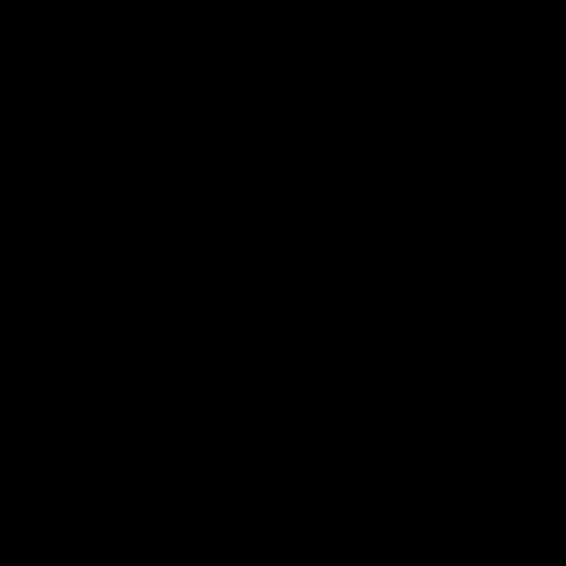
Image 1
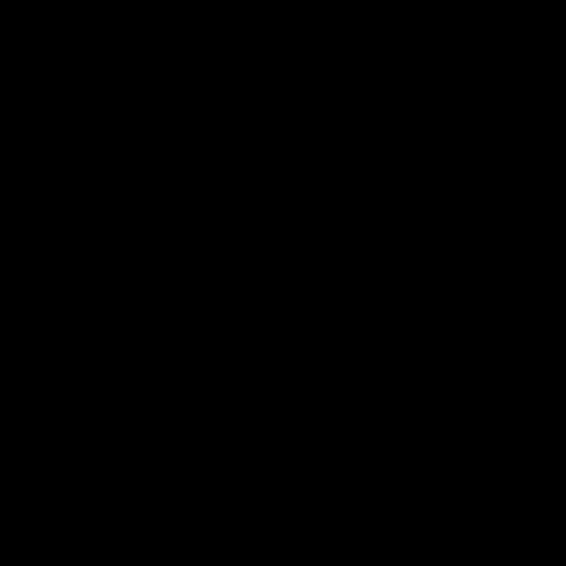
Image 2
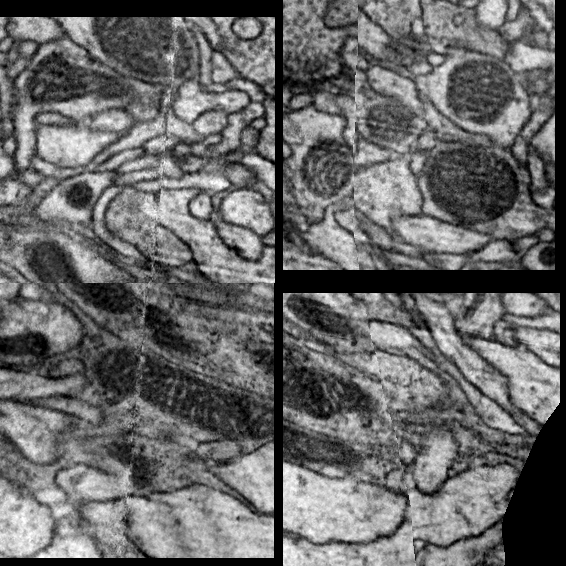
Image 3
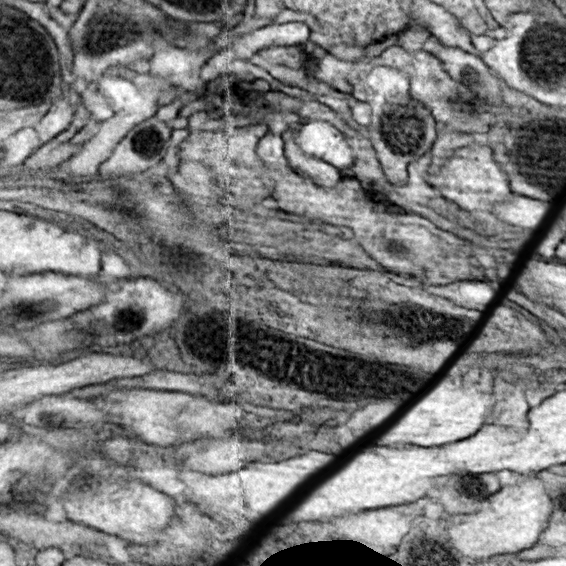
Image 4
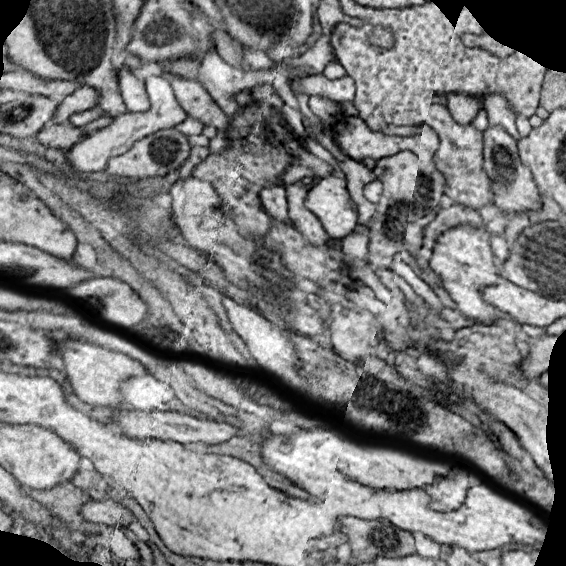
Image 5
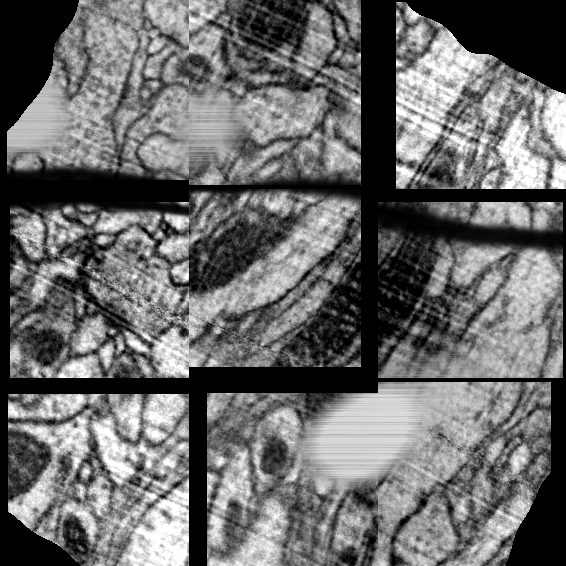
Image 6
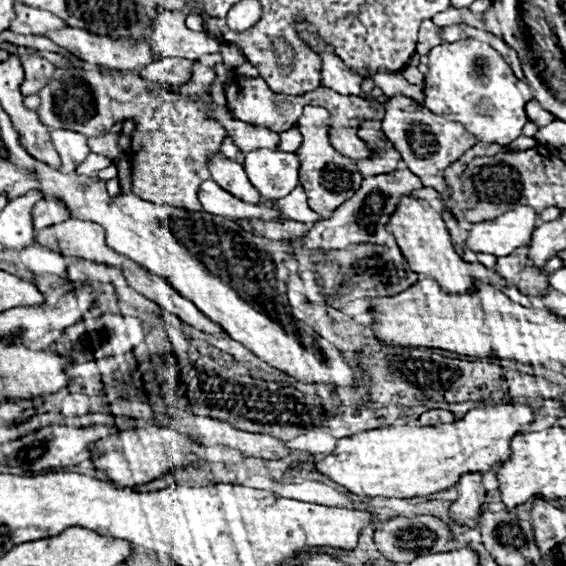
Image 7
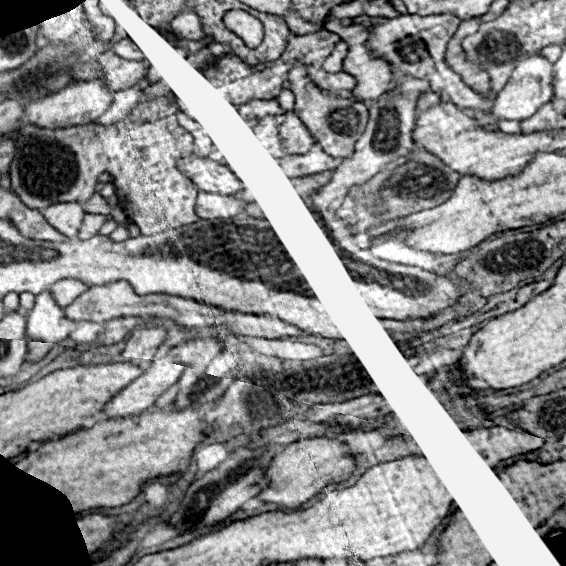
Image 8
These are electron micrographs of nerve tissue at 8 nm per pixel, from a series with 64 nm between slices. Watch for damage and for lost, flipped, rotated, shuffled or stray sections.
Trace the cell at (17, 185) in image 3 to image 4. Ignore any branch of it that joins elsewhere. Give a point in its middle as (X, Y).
(55, 154)

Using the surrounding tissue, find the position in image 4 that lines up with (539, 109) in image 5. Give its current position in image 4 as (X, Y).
(489, 23)

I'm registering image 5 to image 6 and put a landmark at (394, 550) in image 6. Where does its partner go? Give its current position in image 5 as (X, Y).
(24, 429)

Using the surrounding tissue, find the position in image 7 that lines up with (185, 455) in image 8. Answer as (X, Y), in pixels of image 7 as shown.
(55, 395)

